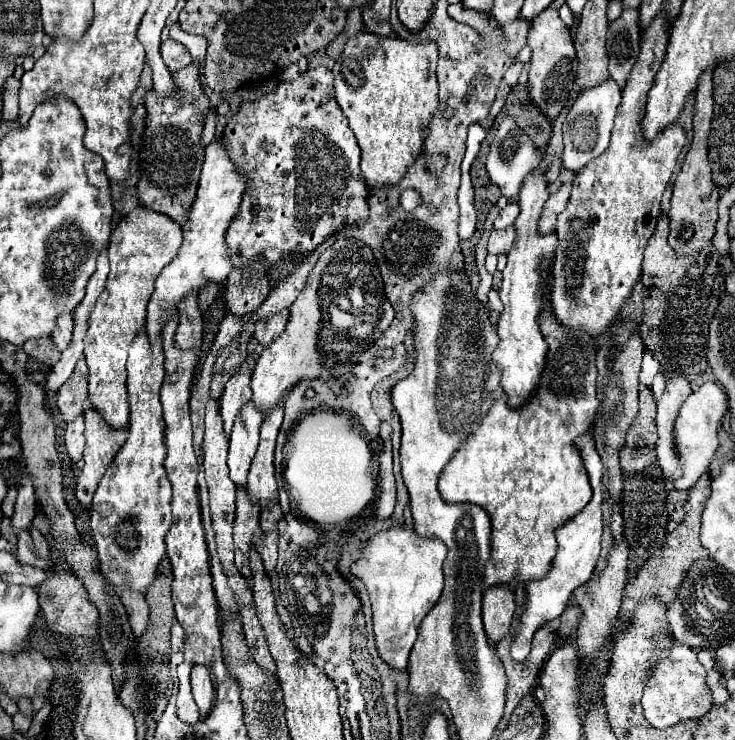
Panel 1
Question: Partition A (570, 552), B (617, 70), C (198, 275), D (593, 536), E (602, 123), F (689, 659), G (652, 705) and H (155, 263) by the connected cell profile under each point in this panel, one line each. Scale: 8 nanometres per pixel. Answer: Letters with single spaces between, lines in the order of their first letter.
A D
B
C
E
F G
H

